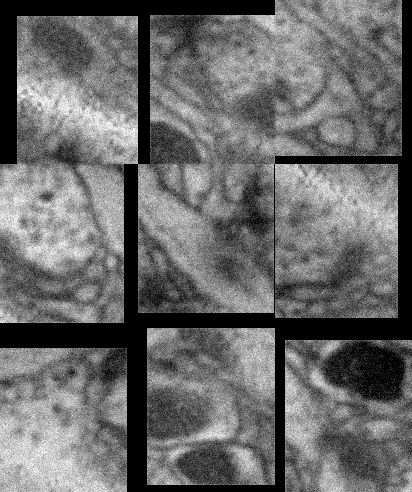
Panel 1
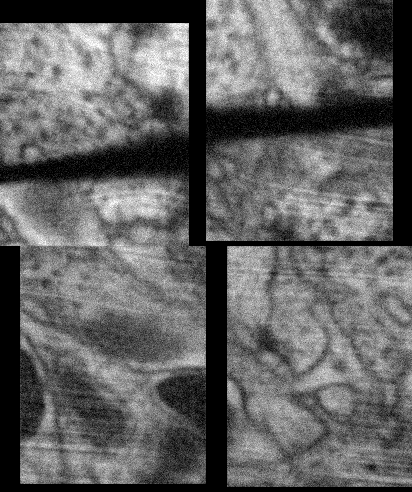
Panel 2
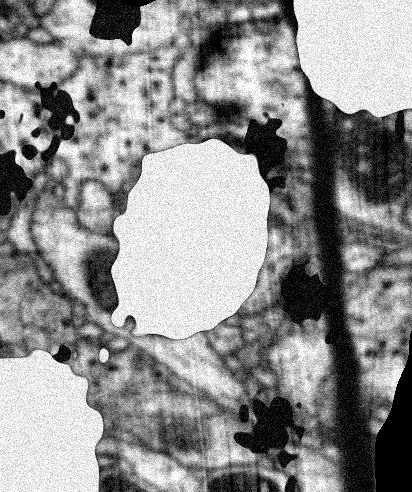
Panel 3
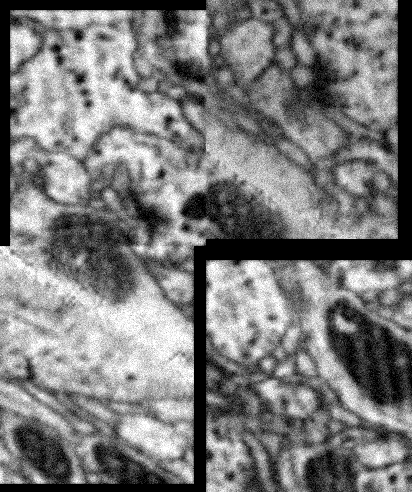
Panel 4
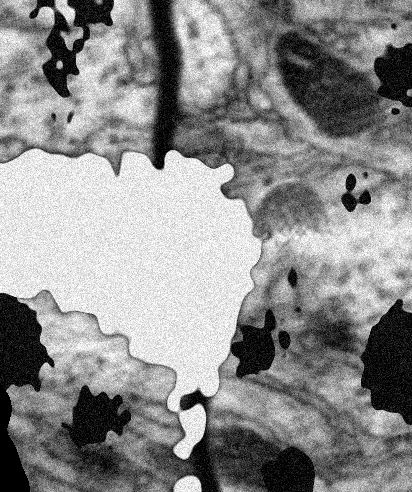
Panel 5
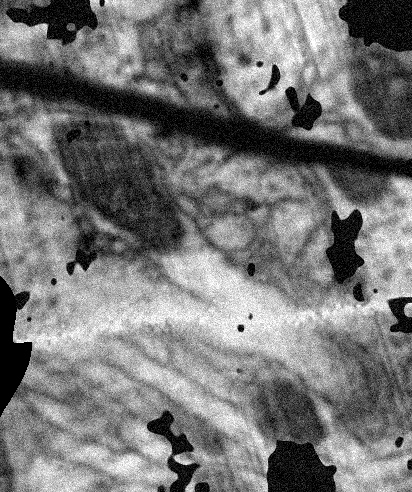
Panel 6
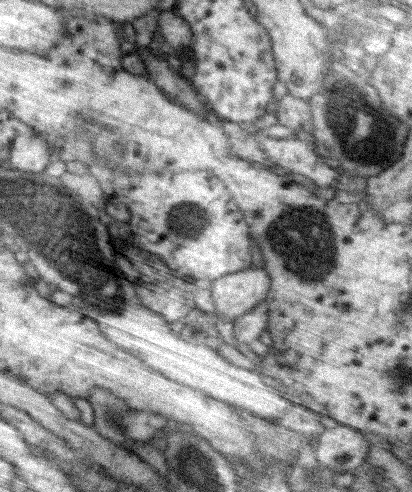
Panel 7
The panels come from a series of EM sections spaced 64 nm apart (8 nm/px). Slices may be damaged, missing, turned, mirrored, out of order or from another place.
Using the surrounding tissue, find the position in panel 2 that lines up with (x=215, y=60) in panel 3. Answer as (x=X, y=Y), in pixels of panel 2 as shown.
(x=153, y=39)

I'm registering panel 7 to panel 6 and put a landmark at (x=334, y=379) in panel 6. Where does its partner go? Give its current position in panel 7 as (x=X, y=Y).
(x=239, y=444)

